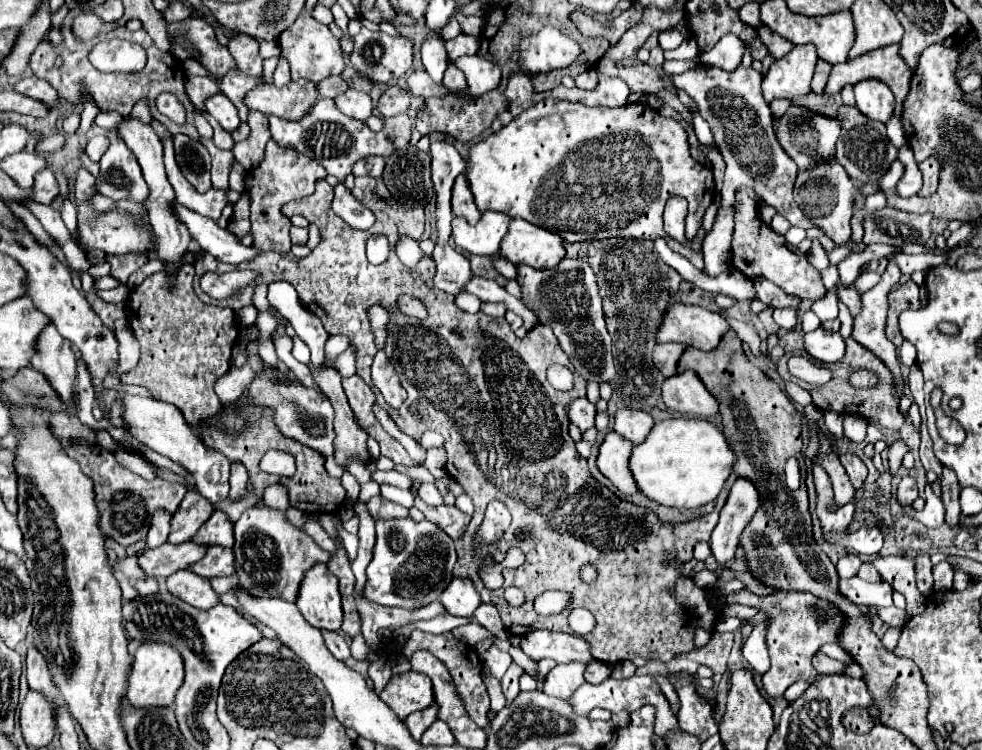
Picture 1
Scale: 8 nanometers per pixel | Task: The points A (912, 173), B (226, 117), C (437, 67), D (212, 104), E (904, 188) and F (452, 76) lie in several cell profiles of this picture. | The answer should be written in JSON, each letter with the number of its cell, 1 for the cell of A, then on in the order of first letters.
{"A":1,"B":2,"C":3,"D":2,"E":1,"F":4}

